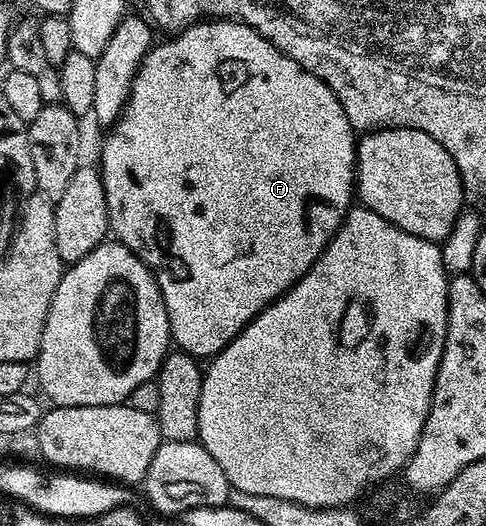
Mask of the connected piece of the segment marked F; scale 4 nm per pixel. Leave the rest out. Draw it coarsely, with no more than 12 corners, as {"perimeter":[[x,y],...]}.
{"perimeter":[[243,22],[150,47],[112,234],[219,263],[218,355],[355,203],[333,90]]}

